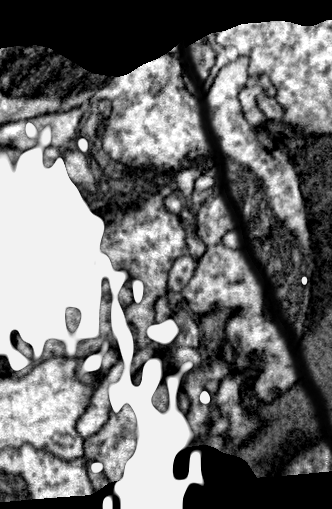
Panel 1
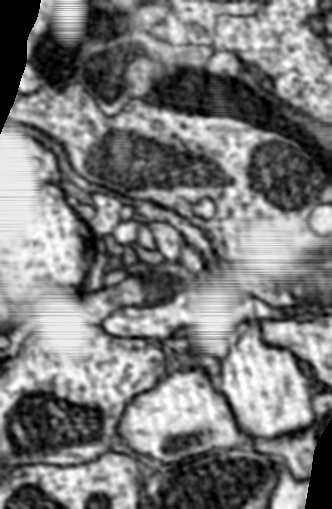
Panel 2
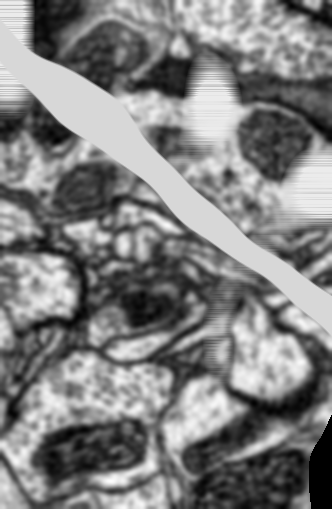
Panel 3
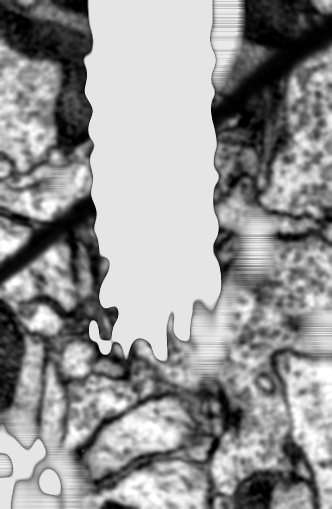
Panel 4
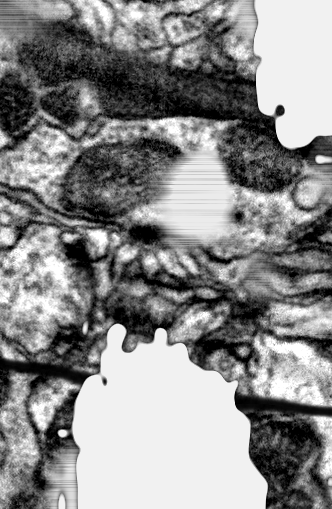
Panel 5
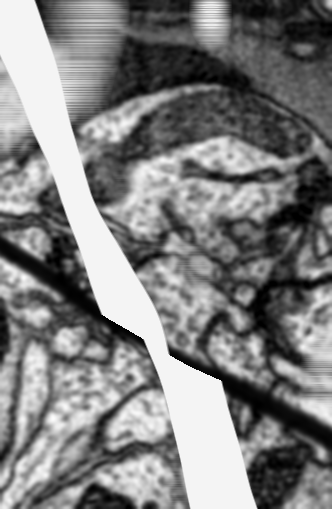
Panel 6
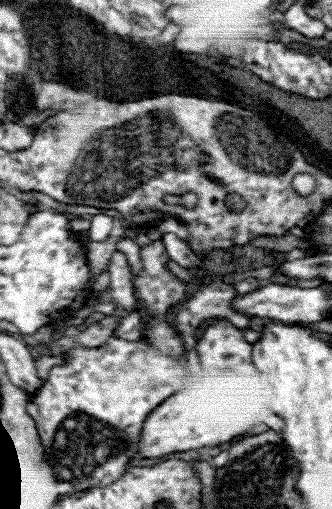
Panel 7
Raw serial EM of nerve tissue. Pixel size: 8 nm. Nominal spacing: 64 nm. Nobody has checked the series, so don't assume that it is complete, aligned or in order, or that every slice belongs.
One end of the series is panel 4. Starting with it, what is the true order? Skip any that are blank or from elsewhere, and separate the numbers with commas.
4, 6, 1, 7, 5, 2, 3

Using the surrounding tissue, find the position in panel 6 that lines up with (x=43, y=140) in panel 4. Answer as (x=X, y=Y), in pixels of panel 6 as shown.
(x=21, y=134)

